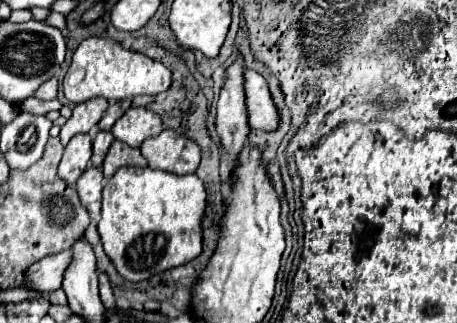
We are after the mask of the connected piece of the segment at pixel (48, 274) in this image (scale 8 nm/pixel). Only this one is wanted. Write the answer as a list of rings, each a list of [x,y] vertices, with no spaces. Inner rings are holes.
[[[72,249],[44,257],[42,261],[34,263],[28,269],[26,287],[32,287],[32,289],[44,291],[44,293],[52,293],[52,291],[60,289],[62,279],[64,279],[64,269],[68,269],[70,261],[72,261]]]

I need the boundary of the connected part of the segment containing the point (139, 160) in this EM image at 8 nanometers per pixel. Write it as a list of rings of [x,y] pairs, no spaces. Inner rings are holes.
[[[114,141],[110,145],[110,151],[102,163],[102,169],[104,169],[104,177],[110,179],[116,169],[124,167],[124,165],[134,165],[134,167],[146,167],[146,159],[142,157],[140,149],[134,149],[134,147],[128,147],[124,145],[122,141]]]

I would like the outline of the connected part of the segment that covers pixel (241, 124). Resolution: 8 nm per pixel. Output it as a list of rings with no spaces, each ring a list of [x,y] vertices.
[[[236,53],[234,63],[226,69],[218,99],[216,131],[220,135],[222,147],[230,153],[230,165],[236,163],[238,153],[242,151],[248,139],[248,115],[246,115],[246,95],[244,95],[244,65],[242,53]]]

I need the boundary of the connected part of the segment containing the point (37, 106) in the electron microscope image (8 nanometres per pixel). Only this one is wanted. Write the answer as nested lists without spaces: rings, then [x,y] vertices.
[[[31,96],[23,101],[20,108],[22,111],[32,113],[34,115],[44,115],[53,110],[60,110],[62,103],[58,100],[43,101]]]

